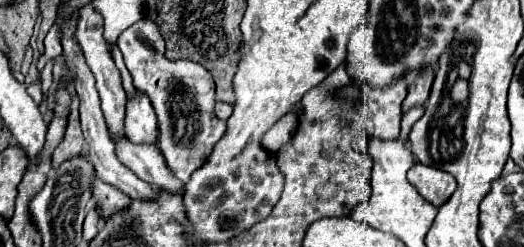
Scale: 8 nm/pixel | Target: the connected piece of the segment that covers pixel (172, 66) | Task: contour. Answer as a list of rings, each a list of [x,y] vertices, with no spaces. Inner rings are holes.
[[[148,18],[126,28],[116,44],[134,78],[134,88],[144,90],[156,110],[158,148],[168,168],[178,180],[186,182],[224,134],[224,122],[214,114],[214,80],[210,72],[192,60],[168,60],[164,56],[164,38],[158,26]]]

